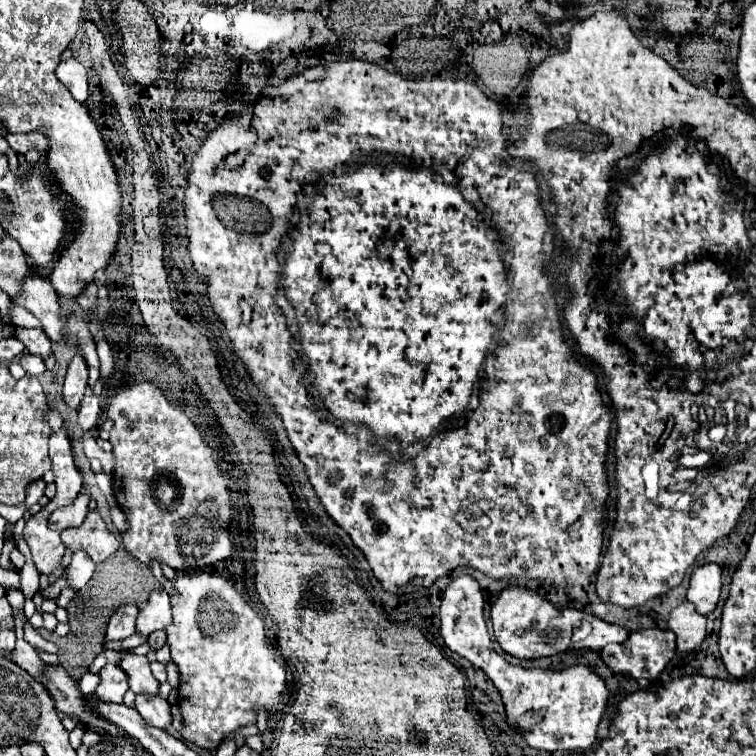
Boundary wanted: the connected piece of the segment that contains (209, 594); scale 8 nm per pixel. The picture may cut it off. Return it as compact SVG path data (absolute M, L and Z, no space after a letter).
M213 573L177 575L173 581L179 597L171 599L173 623L167 631L167 645L171 647L171 659L181 671L179 705L183 711L183 739L203 749L217 749L221 739L243 725L255 723L255 705L265 705L267 711L275 711L279 695L285 691L285 669L277 661L273 649L267 645L263 621L249 607L249 603L233 589L229 581Z

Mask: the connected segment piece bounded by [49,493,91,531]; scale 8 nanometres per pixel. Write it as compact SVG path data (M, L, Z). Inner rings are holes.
M79 493L77 499L69 507L53 511L53 515L49 517L49 527L53 531L63 531L67 527L79 527L89 511L89 501L91 501L89 493Z

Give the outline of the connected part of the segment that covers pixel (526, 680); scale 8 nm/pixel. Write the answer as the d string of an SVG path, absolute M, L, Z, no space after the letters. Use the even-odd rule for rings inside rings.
M459 575L447 585L441 599L441 637L445 645L489 675L503 697L509 723L523 731L527 745L551 753L591 749L609 705L609 689L605 681L583 663L571 665L563 671L523 669L507 663L493 649L483 619L483 605L483 591L471 575Z

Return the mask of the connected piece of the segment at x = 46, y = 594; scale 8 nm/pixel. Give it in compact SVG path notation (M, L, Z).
M64 572L61 574L61 576L52 584L46 587L45 589L41 590L41 595L44 599L56 599L61 591L66 588L67 585L67 579Z

